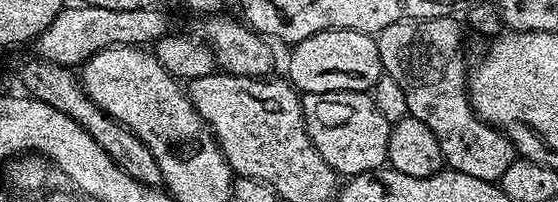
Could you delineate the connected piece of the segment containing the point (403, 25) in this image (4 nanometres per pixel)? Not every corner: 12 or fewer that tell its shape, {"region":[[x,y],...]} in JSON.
{"region":[[456,17],[376,35],[381,69],[446,167],[500,183],[515,157],[478,118]]}

